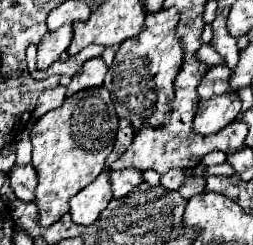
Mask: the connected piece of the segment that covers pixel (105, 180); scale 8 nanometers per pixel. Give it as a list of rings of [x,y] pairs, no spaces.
[[[106,169],[106,173],[102,171],[102,177],[98,177],[98,181],[90,183],[86,189],[82,189],[70,199],[72,221],[78,225],[92,225],[110,201],[112,201],[112,185],[110,171]]]

